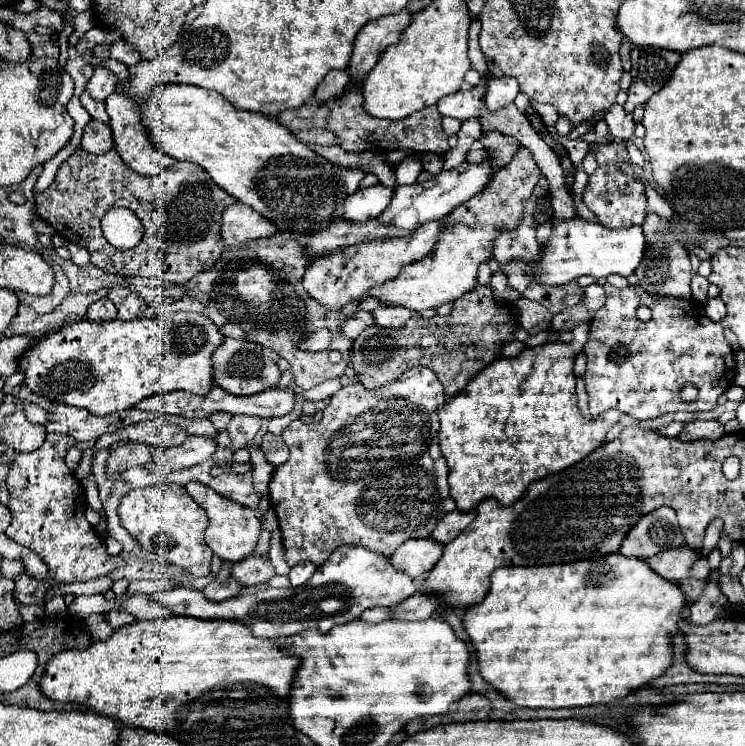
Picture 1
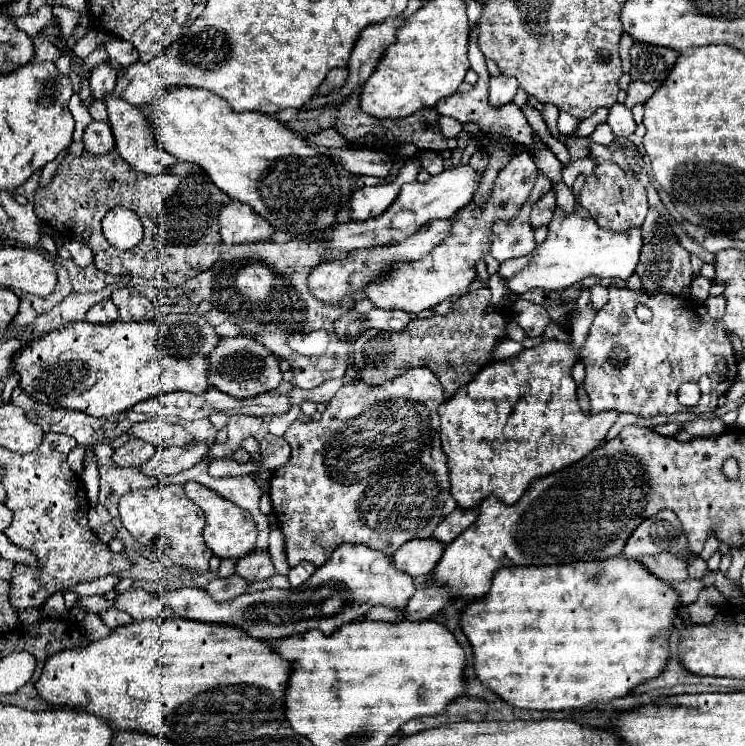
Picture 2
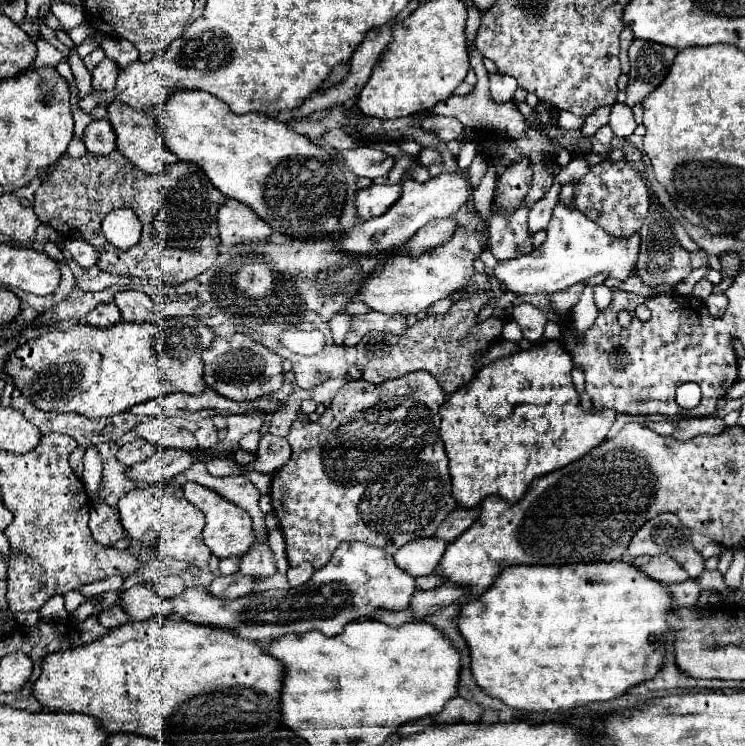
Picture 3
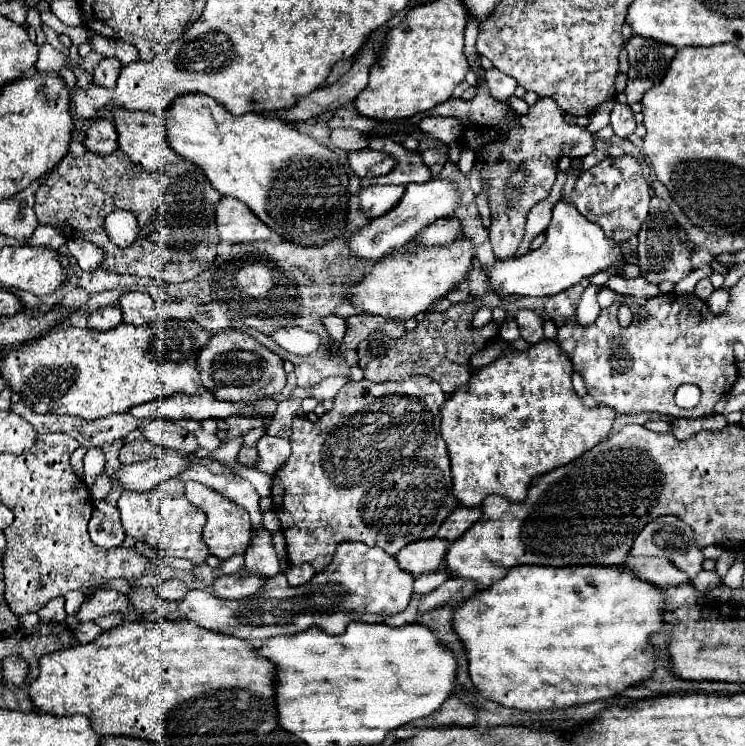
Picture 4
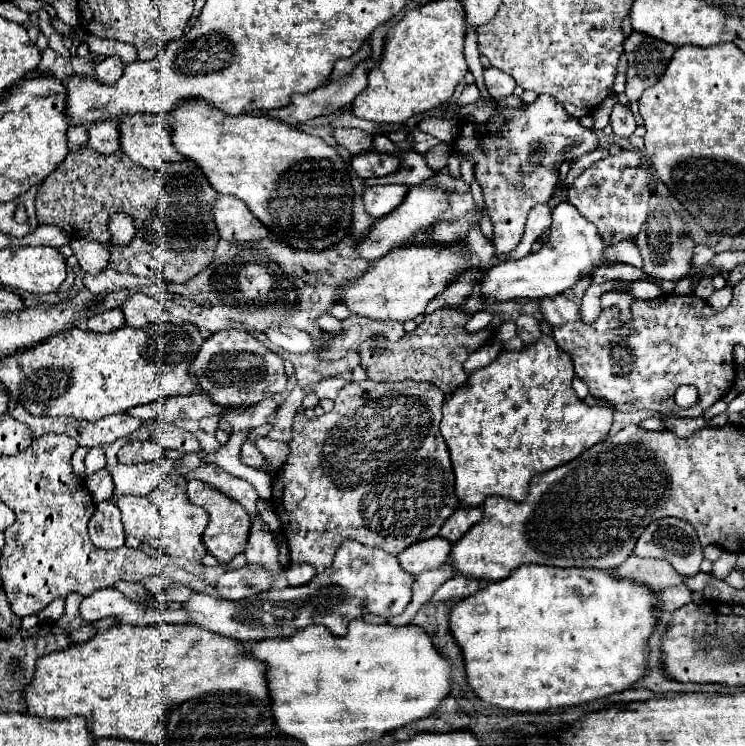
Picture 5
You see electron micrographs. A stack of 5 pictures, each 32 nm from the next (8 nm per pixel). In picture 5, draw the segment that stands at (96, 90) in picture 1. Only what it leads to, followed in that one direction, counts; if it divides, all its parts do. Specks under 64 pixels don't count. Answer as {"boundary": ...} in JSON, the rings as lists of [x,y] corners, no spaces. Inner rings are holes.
{"boundary":[[[108,56],[104,62],[96,64],[94,72],[96,72],[96,78],[102,80],[104,84],[114,84],[124,72],[124,62],[120,60],[120,56]]]}

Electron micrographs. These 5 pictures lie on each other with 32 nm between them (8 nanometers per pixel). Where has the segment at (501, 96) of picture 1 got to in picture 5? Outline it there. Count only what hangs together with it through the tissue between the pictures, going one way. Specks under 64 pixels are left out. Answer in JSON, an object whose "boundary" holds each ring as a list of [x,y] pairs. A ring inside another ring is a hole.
{"boundary":[[[486,68],[484,70],[484,84],[488,88],[488,92],[494,96],[494,98],[500,98],[500,96],[510,96],[514,92],[514,86],[516,82],[512,80],[512,76],[496,70],[496,68]]]}

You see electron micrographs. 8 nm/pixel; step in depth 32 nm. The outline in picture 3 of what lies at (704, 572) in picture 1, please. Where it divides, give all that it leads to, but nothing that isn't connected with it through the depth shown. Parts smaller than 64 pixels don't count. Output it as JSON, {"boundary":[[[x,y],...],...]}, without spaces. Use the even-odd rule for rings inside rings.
{"boundary":[[[658,514],[654,520],[646,522],[628,546],[628,556],[660,556],[668,554],[678,564],[686,566],[690,578],[698,578],[704,570],[702,554],[692,548],[690,532],[678,520],[676,514]]]}

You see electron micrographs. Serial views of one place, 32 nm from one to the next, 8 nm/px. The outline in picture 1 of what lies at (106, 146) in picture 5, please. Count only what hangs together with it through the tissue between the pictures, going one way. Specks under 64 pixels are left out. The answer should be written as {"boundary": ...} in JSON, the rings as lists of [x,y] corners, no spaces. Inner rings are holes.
{"boundary":[[[92,120],[86,124],[82,134],[82,148],[92,154],[106,154],[114,146],[110,126],[98,120]]]}

